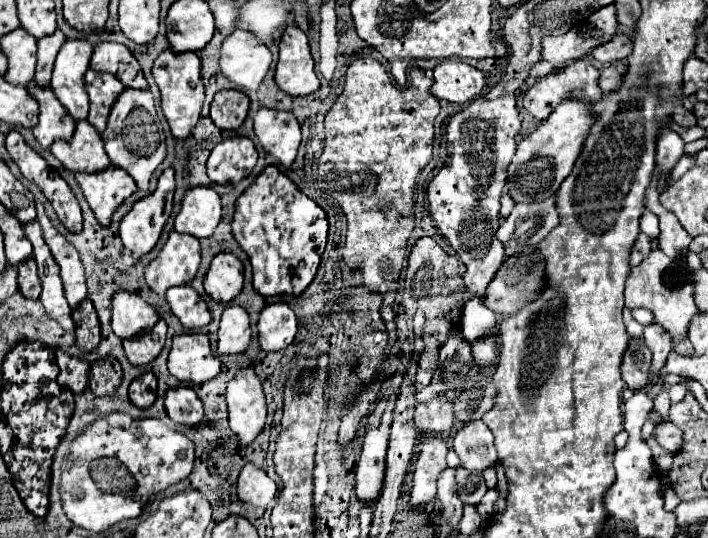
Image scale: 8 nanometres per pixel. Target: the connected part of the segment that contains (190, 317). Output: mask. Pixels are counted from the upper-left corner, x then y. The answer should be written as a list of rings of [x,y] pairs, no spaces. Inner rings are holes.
[[[172,287],[166,297],[172,307],[172,313],[186,329],[200,329],[212,321],[206,303],[192,287]]]

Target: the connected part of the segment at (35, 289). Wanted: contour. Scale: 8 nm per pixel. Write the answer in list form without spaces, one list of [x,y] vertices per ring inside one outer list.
[[[32,257],[18,265],[18,289],[28,299],[40,297],[40,279],[36,273],[36,261]]]

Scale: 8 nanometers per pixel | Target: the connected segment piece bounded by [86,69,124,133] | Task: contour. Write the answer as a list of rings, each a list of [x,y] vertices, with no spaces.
[[[88,69],[86,71],[86,91],[90,95],[90,113],[88,121],[102,133],[106,129],[106,119],[118,95],[124,91],[122,83],[114,79],[114,75],[98,73]]]

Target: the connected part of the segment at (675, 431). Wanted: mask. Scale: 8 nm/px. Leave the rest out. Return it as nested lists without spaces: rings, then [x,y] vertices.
[[[664,421],[656,427],[656,439],[670,453],[678,453],[682,447],[682,431],[670,421]]]

